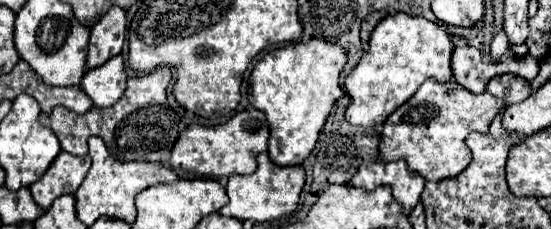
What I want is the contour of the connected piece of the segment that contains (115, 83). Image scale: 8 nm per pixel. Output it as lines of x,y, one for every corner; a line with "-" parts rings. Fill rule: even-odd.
115,56
107,60
107,64
95,70
87,70
81,80
81,88
97,108
107,108
123,96
125,80
127,72
123,66
123,58

